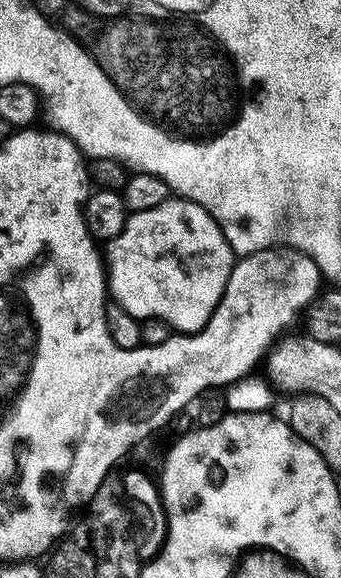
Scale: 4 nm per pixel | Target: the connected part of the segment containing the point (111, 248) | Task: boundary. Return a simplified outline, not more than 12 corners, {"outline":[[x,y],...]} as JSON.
{"outline":[[171,195],[104,246],[108,296],[197,333],[235,264],[219,223]]}

